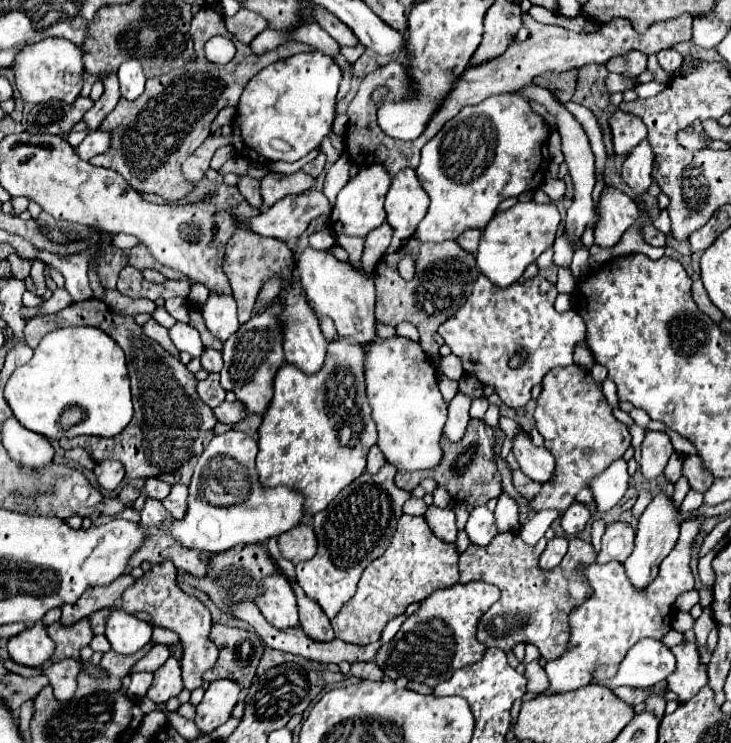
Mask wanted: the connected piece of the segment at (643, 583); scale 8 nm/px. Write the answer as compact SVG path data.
M667 493L657 495L649 507L645 509L645 513L639 519L637 525L637 537L635 537L635 549L631 553L631 557L625 561L625 569L627 569L627 577L631 579L633 587L643 589L647 587L657 571L659 571L659 563L667 557L667 553L675 547L675 541L679 537L679 517L681 517L681 509L673 503L673 497Z

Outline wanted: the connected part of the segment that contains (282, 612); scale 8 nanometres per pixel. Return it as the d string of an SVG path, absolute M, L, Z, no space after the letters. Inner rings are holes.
M271 575L263 581L263 587L265 593L257 599L257 605L265 619L279 629L297 627L299 617L295 609L295 593L291 591L289 581L283 575Z

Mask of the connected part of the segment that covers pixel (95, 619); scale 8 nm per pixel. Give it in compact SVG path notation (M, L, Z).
M101 609L101 611L93 613L93 617L91 617L91 629L93 629L95 635L105 633L105 621L107 621L109 611L111 611L111 609Z

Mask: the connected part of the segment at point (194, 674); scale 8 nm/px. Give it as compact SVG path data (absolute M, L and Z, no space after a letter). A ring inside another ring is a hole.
M171 561L153 565L153 569L149 573L145 573L141 579L137 579L137 583L123 593L121 607L127 613L145 611L153 619L153 625L175 631L181 637L181 645L183 645L183 659L181 659L183 687L193 691L203 685L203 679L201 679L203 673L207 669L211 669L217 661L217 647L209 639L211 615L209 615L209 609L199 599L183 593L177 587L177 569Z

